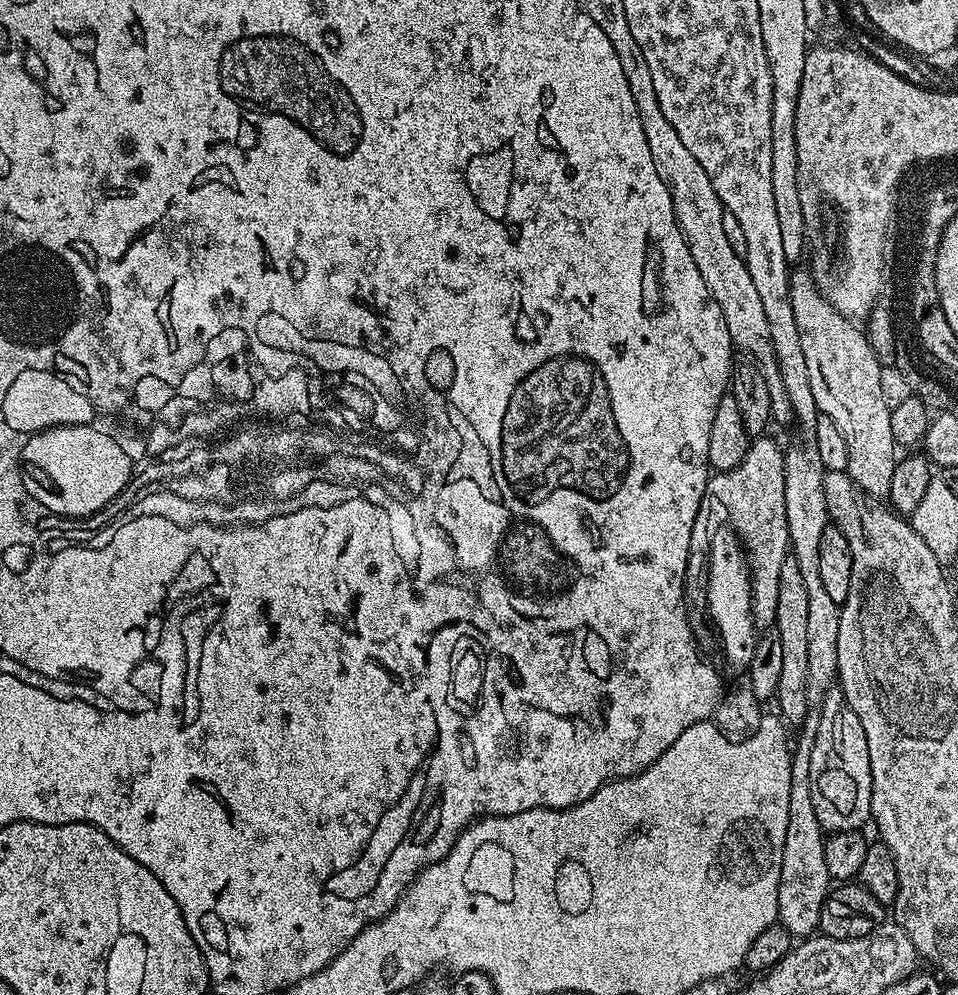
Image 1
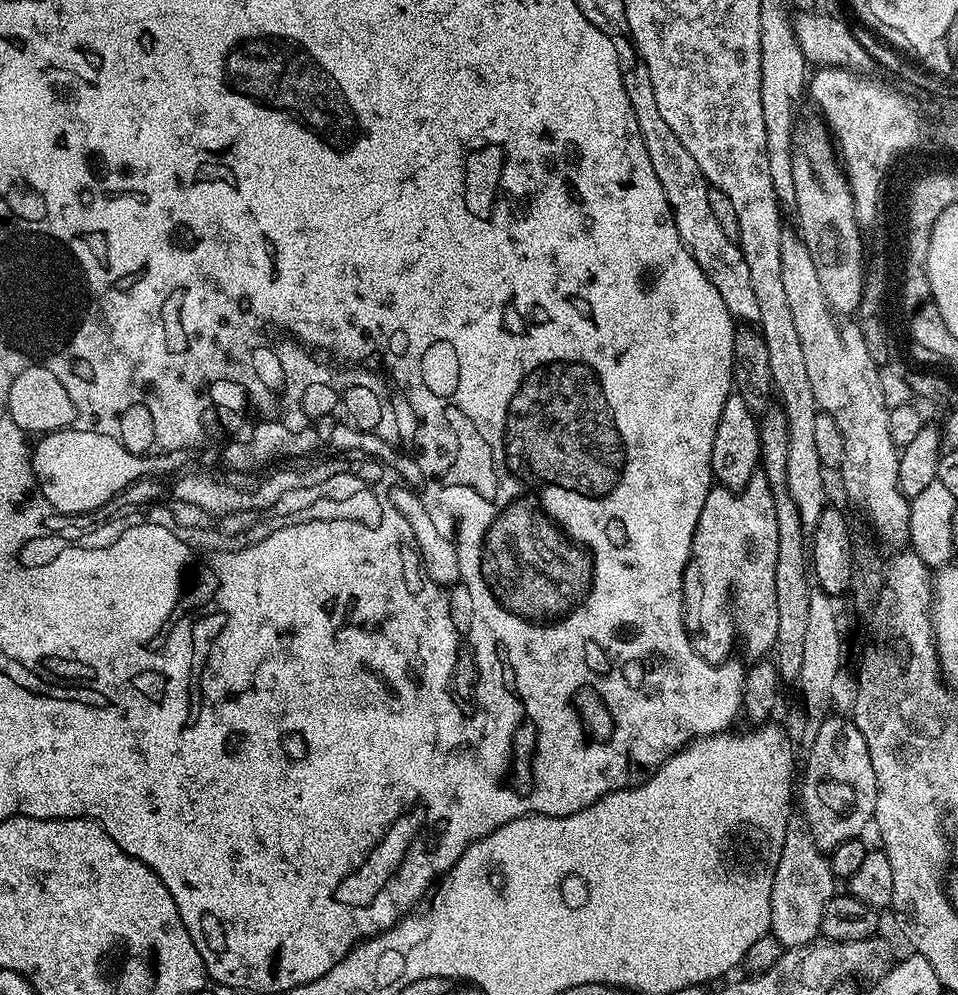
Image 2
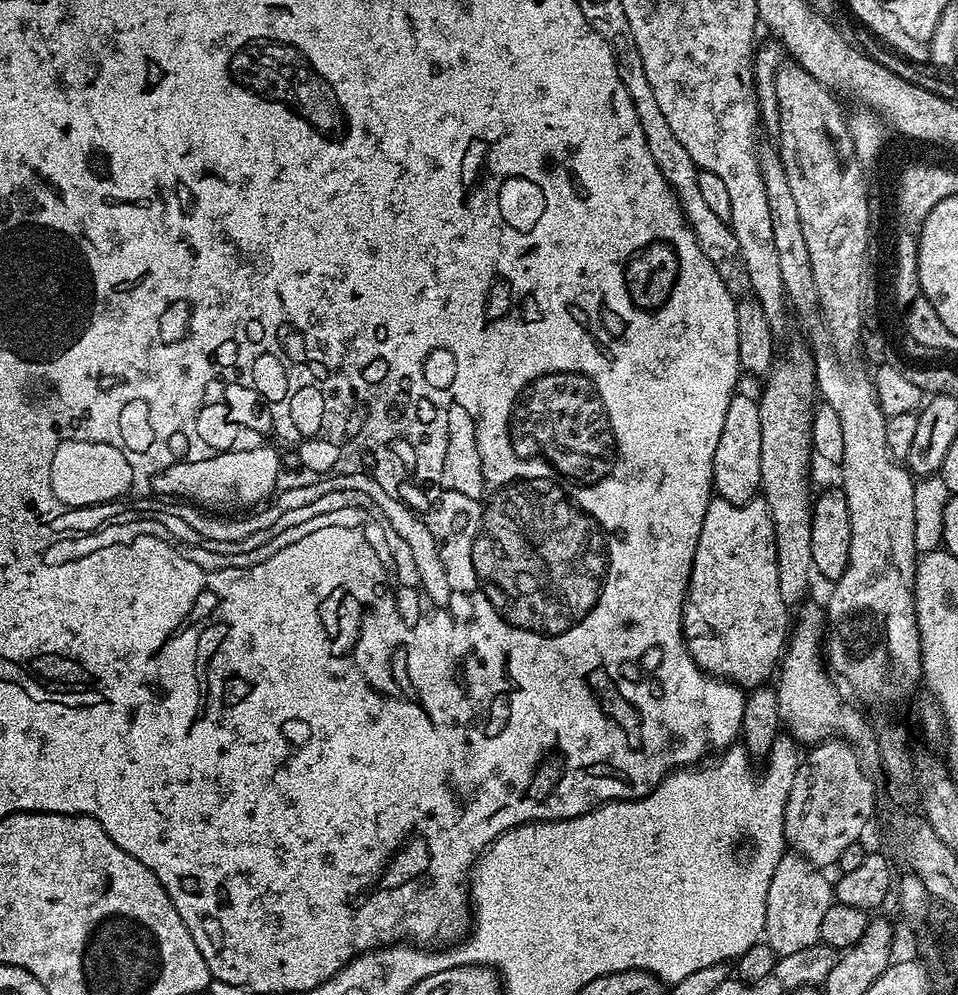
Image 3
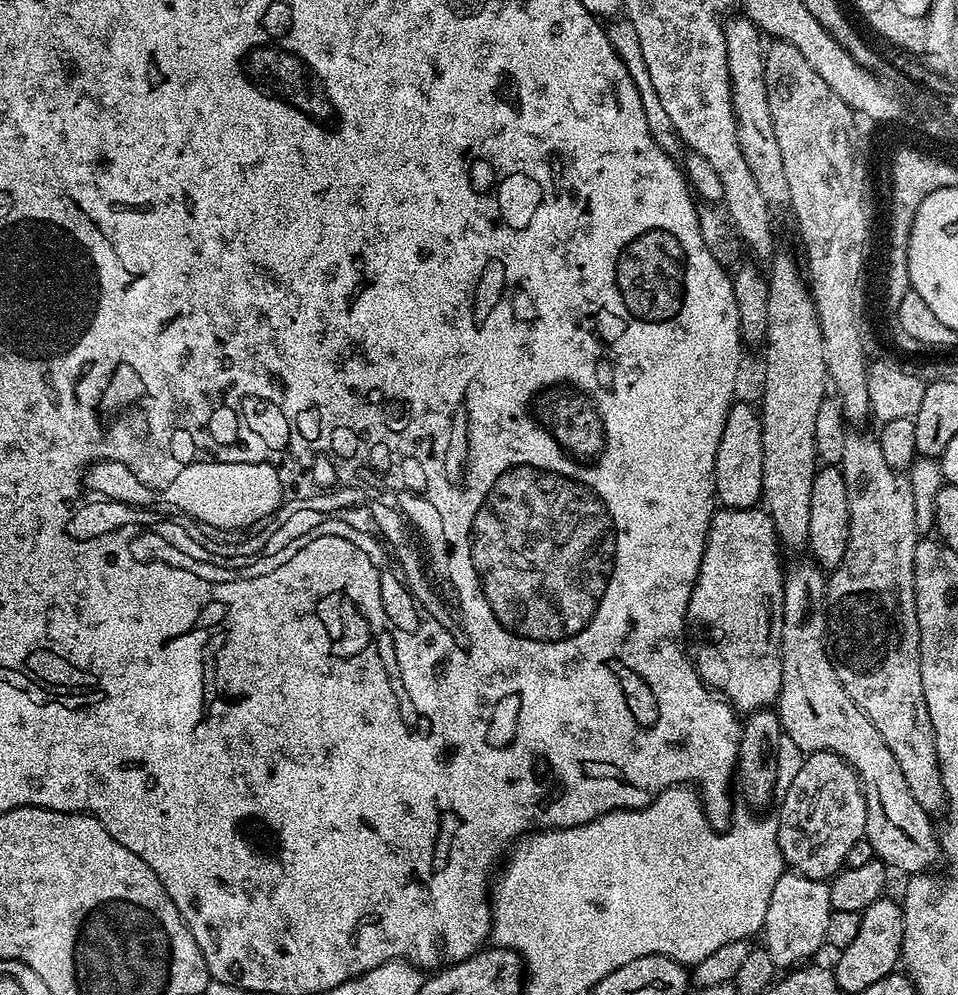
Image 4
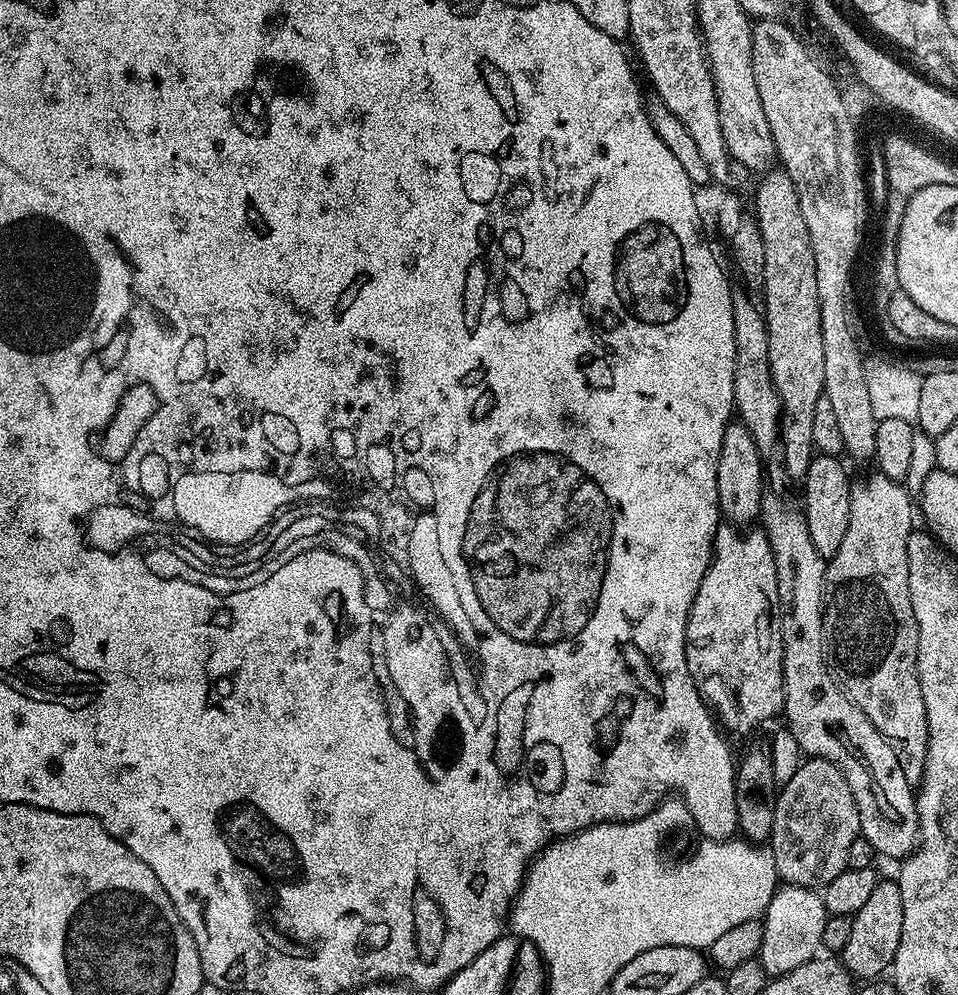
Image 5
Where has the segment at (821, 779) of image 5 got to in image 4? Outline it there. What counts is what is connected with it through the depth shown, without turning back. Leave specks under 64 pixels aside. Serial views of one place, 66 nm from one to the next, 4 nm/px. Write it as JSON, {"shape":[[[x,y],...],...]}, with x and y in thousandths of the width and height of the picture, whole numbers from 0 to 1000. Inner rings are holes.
{"shape":[[[849,756],[840,759],[837,774],[829,786],[816,798],[818,804],[812,815],[812,850],[818,859],[819,869],[828,876],[847,884],[867,885],[868,881],[882,871],[881,863],[887,858],[891,846],[903,843],[904,802],[902,792],[894,781],[894,775],[879,761],[870,756]]]}

